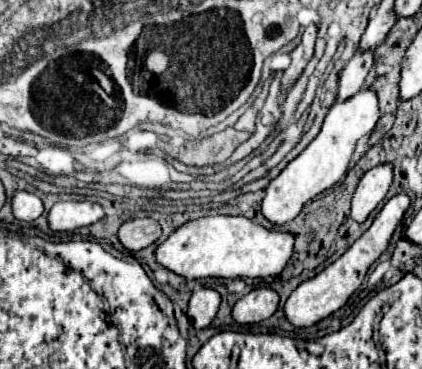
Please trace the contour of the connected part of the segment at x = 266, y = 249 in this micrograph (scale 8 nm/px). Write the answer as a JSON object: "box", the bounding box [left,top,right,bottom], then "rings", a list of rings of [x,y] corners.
{"box":[155,216,295,278],"rings":[[[205,216],[179,226],[155,250],[155,258],[167,270],[193,278],[267,278],[279,276],[293,254],[295,236],[267,230],[245,216]]]}

